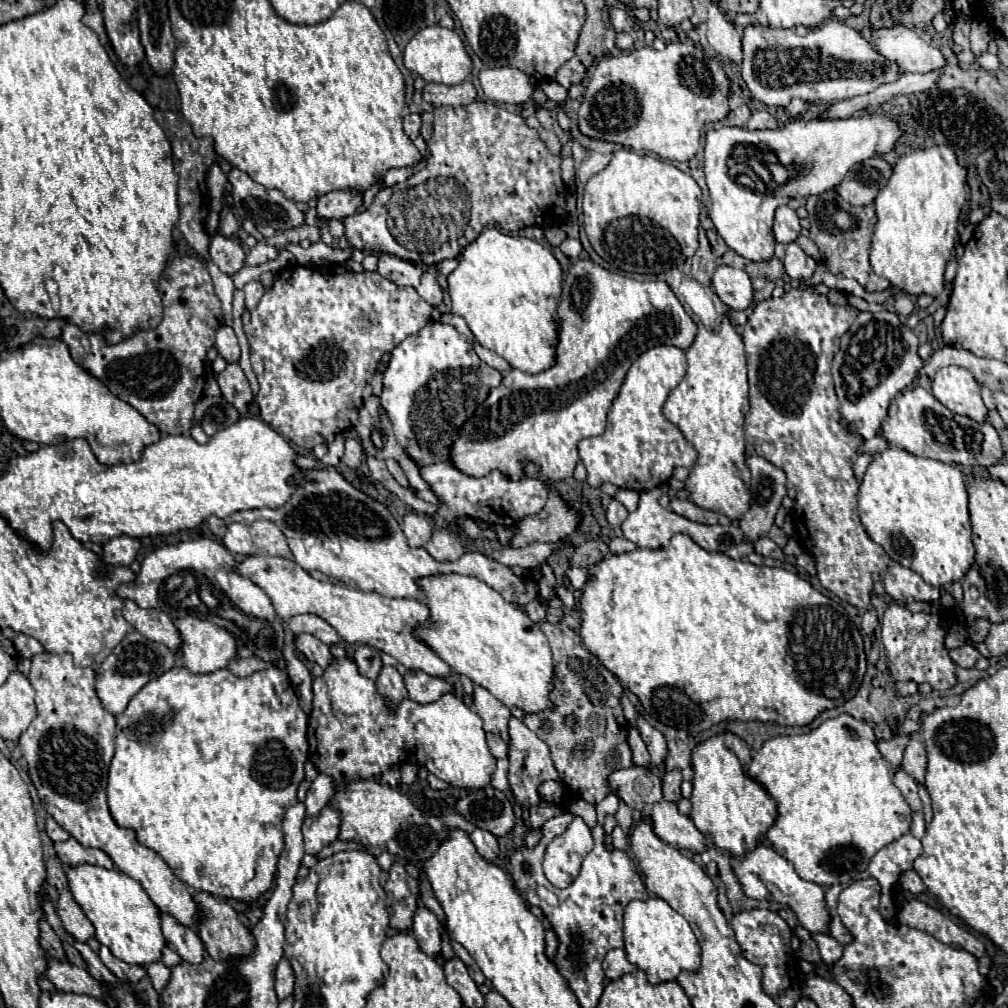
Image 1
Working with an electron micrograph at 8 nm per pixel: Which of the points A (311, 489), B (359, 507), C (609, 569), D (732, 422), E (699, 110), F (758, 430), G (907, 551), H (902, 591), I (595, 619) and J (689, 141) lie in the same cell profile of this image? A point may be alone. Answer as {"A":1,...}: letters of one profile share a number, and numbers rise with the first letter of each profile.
{"A":1,"B":1,"C":2,"D":3,"E":4,"F":5,"G":6,"H":7,"I":2,"J":4}

